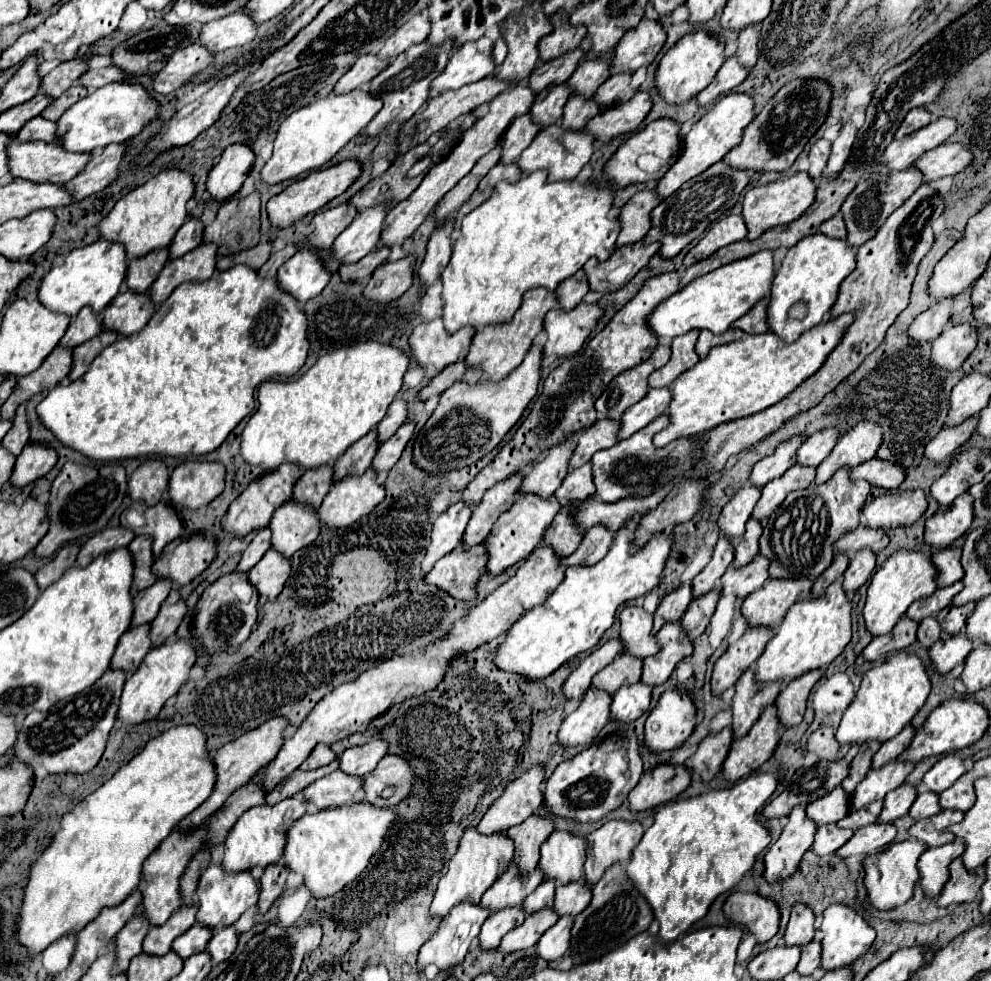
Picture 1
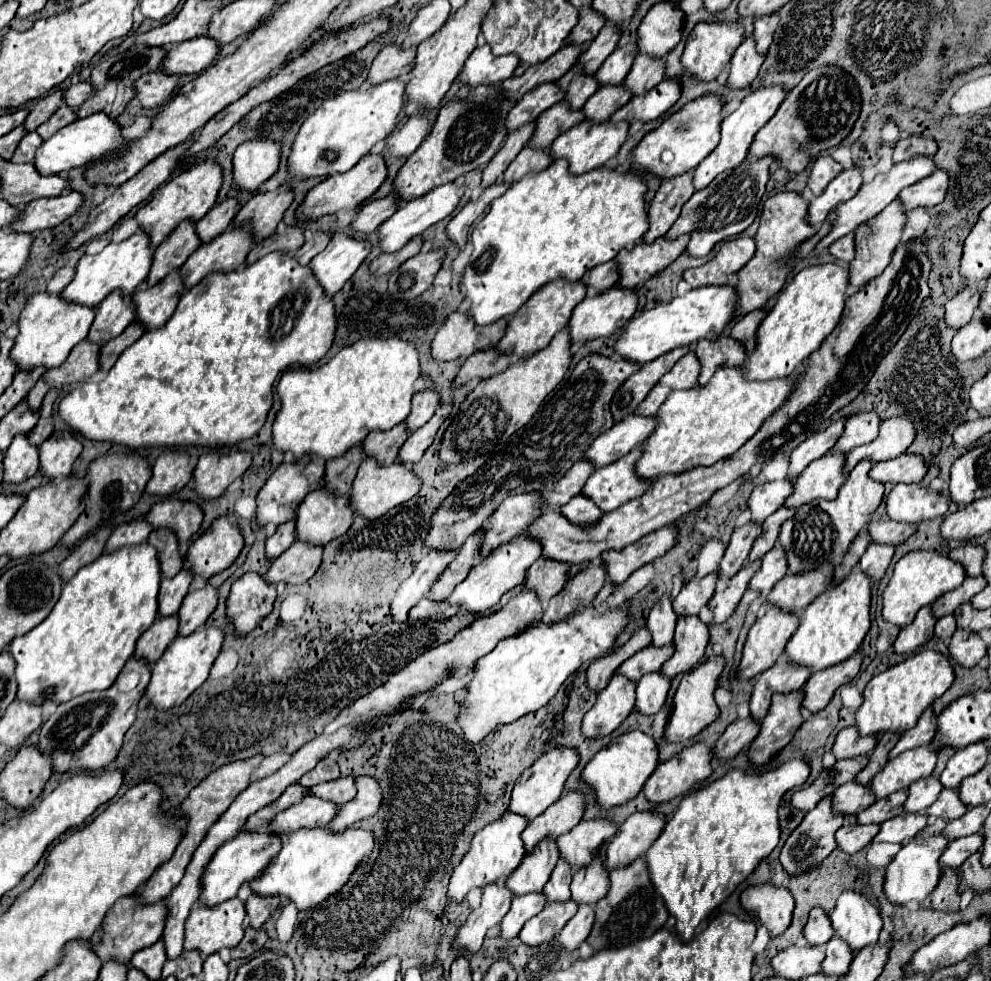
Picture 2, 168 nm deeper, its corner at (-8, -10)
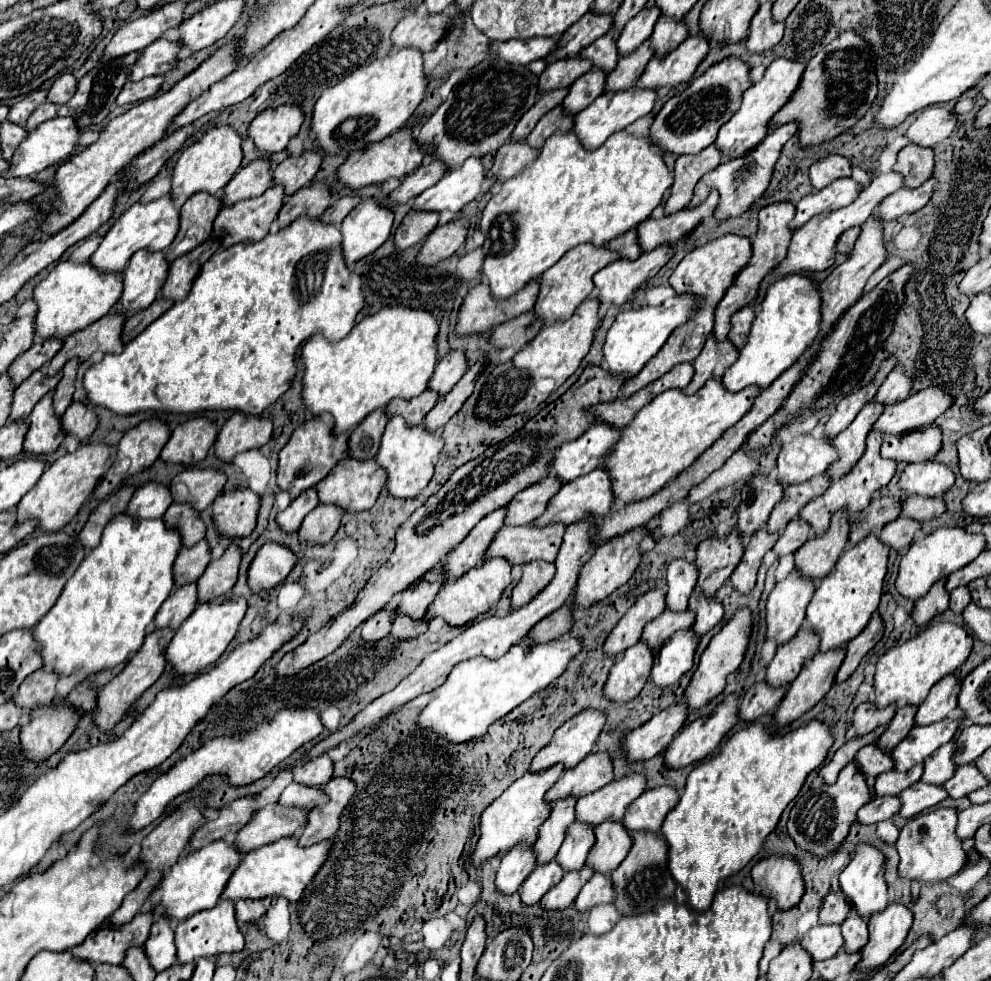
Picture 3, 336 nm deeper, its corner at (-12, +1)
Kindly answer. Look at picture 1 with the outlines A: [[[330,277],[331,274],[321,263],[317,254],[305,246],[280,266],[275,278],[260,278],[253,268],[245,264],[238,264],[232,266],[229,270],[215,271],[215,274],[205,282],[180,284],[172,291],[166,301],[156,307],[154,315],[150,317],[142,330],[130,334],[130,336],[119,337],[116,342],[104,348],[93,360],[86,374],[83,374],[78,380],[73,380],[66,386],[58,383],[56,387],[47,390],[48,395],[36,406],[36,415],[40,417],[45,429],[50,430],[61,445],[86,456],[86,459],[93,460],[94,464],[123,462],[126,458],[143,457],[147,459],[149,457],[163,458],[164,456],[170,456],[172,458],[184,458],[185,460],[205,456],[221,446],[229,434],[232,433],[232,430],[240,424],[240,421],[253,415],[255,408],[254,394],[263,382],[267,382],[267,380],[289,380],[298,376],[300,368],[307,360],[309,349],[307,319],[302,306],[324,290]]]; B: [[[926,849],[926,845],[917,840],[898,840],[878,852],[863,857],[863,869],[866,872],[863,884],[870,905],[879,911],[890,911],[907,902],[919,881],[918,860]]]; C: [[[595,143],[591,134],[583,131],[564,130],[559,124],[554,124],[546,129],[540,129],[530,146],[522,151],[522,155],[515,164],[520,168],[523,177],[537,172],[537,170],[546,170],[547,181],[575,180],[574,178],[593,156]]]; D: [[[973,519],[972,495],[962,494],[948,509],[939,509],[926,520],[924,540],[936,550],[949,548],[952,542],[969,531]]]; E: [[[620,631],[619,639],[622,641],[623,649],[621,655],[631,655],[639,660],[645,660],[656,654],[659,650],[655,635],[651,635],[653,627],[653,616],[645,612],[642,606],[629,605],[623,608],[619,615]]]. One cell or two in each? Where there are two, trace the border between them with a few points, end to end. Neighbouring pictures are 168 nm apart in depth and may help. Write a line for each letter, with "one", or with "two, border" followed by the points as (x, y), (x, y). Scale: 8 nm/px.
A: two, border (275, 278), (276, 284), (301, 306)
B: one
C: one
D: one
E: one

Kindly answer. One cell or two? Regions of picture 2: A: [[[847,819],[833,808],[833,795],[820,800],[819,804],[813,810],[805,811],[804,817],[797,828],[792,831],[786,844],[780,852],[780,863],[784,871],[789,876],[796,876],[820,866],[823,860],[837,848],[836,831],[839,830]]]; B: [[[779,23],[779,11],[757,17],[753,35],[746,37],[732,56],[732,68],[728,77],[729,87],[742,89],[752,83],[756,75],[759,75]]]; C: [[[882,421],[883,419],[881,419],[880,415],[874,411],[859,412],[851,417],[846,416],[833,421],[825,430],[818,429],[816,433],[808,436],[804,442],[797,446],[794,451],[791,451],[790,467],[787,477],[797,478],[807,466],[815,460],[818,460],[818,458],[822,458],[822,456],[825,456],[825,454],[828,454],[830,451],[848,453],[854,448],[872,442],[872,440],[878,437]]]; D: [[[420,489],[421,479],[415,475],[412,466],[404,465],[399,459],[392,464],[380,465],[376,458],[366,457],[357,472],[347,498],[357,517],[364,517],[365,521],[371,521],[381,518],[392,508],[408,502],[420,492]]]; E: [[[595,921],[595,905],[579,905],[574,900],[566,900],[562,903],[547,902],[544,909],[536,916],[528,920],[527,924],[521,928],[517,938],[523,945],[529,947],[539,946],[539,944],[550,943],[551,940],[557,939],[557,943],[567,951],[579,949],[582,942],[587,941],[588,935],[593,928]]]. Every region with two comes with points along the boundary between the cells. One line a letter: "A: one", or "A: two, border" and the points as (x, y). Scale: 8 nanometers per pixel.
A: one
B: two, border (753, 34), (755, 49), (760, 54), (765, 55)
C: two, border (849, 417), (844, 424), (843, 431), (832, 446), (832, 450)
D: one
E: two, border (579, 905), (575, 914), (561, 928), (556, 937)

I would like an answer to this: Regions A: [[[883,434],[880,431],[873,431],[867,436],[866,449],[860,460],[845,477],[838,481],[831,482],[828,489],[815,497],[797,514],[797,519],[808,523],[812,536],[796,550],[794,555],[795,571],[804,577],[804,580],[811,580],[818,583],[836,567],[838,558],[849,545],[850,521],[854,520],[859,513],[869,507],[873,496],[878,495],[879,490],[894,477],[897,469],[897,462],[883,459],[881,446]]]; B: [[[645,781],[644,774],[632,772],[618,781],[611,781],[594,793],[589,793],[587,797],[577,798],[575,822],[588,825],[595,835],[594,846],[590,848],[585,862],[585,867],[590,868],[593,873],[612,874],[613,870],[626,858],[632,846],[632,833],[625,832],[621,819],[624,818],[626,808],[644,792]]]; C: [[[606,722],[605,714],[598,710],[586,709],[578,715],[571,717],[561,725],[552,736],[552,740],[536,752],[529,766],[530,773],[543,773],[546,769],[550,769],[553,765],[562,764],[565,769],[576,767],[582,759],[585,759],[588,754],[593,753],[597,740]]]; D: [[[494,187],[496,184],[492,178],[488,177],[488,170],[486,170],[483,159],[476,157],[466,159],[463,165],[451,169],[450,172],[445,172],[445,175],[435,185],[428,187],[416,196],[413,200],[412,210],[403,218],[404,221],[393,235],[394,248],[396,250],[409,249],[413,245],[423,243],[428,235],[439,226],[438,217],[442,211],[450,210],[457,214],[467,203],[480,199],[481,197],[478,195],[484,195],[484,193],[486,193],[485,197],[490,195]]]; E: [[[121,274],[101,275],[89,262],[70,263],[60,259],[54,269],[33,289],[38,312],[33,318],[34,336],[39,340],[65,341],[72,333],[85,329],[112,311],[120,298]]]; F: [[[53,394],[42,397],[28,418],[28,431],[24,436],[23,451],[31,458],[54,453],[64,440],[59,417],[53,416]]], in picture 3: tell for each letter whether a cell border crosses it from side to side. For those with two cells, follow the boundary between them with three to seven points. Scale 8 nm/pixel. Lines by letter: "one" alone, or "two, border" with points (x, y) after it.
A: two, border (850, 520), (843, 510), (837, 511), (831, 517), (829, 527), (822, 535), (812, 535)
B: two, border (620, 822), (606, 820), (593, 830)
C: one
D: two, border (412, 210), (437, 211), (439, 213)
E: one
F: one

